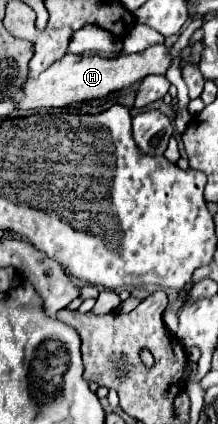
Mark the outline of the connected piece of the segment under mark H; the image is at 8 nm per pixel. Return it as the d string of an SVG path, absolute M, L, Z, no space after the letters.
M152 46L144 52L126 54L120 52L118 56L104 58L98 54L92 56L76 56L66 54L56 64L52 64L40 76L30 76L28 84L24 84L24 98L18 102L18 108L50 108L50 106L68 106L80 104L88 100L98 100L108 96L110 92L130 88L136 82L142 82L148 74L166 74L172 64L172 54L166 46Z

